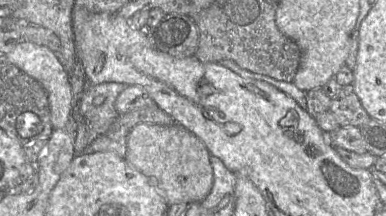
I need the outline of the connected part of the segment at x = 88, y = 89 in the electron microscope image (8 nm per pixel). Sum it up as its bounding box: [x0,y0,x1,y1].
[72,82,127,154]

